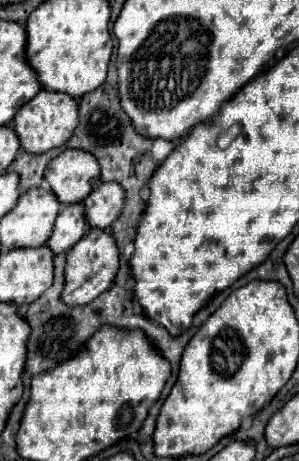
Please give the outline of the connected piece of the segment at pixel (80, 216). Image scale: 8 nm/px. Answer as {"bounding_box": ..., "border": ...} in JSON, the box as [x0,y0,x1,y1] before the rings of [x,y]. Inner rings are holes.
{"bounding_box":[48,205,86,255],"border":[[[66,205],[62,213],[56,217],[52,235],[48,237],[48,247],[52,255],[66,253],[72,245],[80,241],[80,237],[86,233],[86,219],[84,219],[84,205]]]}

